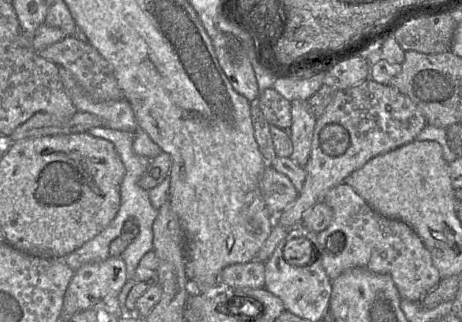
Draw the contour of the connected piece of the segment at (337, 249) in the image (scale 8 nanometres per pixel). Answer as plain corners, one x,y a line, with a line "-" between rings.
346,183
331,188
323,197
322,202
333,211
331,224
317,234
321,264
332,281
352,268
362,268
373,273
388,274
391,276
401,299
411,302
420,302
438,285
441,276
432,263
430,252
421,238
406,223
379,215

